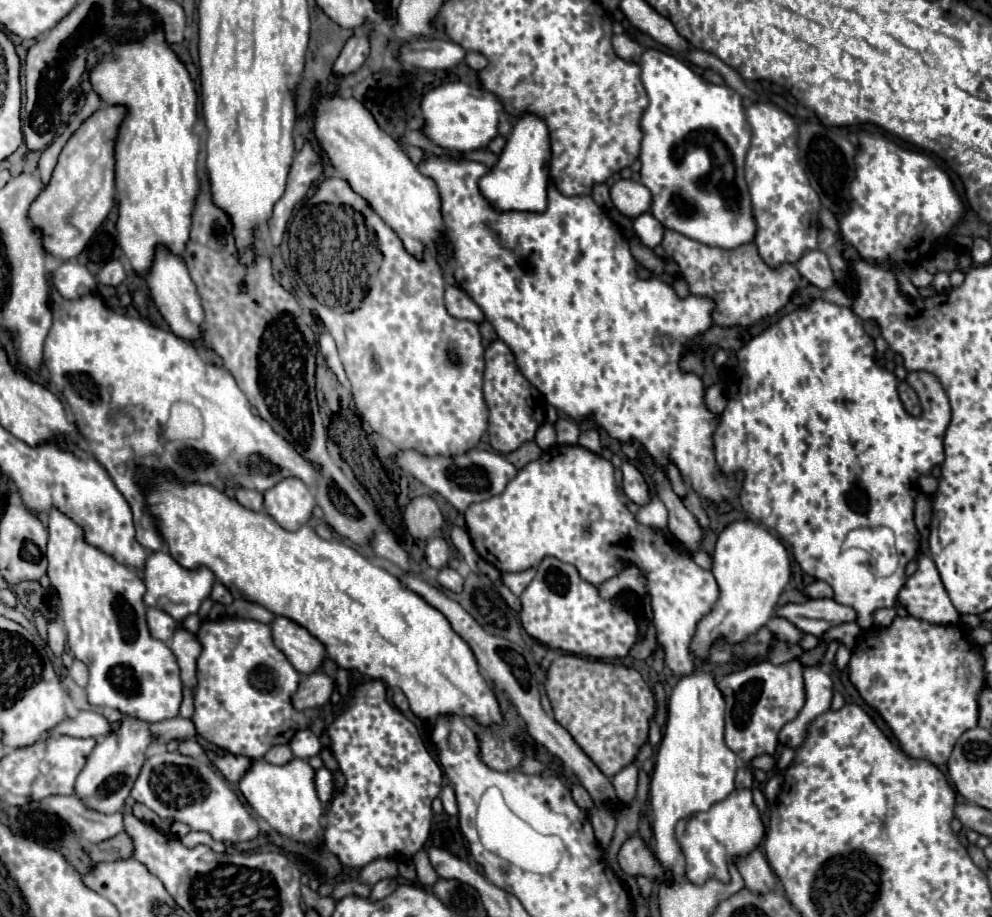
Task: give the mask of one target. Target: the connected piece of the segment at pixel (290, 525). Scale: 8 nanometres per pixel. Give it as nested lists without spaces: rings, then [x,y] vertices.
[[[284,478],[264,492],[264,510],[284,530],[298,530],[304,526],[312,516],[314,504],[312,490],[300,482],[300,478]]]

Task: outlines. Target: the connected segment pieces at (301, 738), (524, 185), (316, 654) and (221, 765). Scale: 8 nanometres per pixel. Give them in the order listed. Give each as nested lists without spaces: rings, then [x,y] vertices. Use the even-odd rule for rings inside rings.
[[[300,730],[292,738],[290,748],[292,748],[296,758],[304,758],[306,760],[306,758],[312,758],[312,756],[318,756],[322,744],[320,744],[318,736],[312,730]]]
[[[524,114],[516,120],[512,136],[506,140],[498,162],[486,176],[480,178],[478,186],[482,196],[498,212],[544,212],[548,194],[548,162],[550,162],[550,140],[544,122],[532,114]]]
[[[276,616],[270,628],[276,648],[286,654],[286,658],[298,672],[312,674],[320,670],[326,650],[306,628],[286,616]]]
[[[208,752],[208,760],[226,776],[226,780],[238,784],[240,778],[248,772],[248,768],[252,766],[252,758],[248,756],[234,756],[234,754],[226,754],[226,756],[218,756],[214,752]]]

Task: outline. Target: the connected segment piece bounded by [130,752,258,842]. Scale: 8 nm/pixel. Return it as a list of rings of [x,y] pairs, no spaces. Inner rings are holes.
[[[162,752],[144,760],[142,770],[132,786],[130,796],[146,804],[160,818],[172,818],[188,824],[192,830],[208,832],[220,842],[248,842],[256,838],[256,818],[244,808],[238,796],[230,790],[224,776],[218,774],[206,760],[182,756],[180,752]]]

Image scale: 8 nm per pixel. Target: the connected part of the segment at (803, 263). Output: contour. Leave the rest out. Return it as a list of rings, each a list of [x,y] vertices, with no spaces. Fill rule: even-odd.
[[[810,250],[804,252],[802,258],[796,262],[798,272],[814,286],[826,290],[834,284],[834,276],[832,276],[832,268],[828,264],[828,258],[822,250]]]

